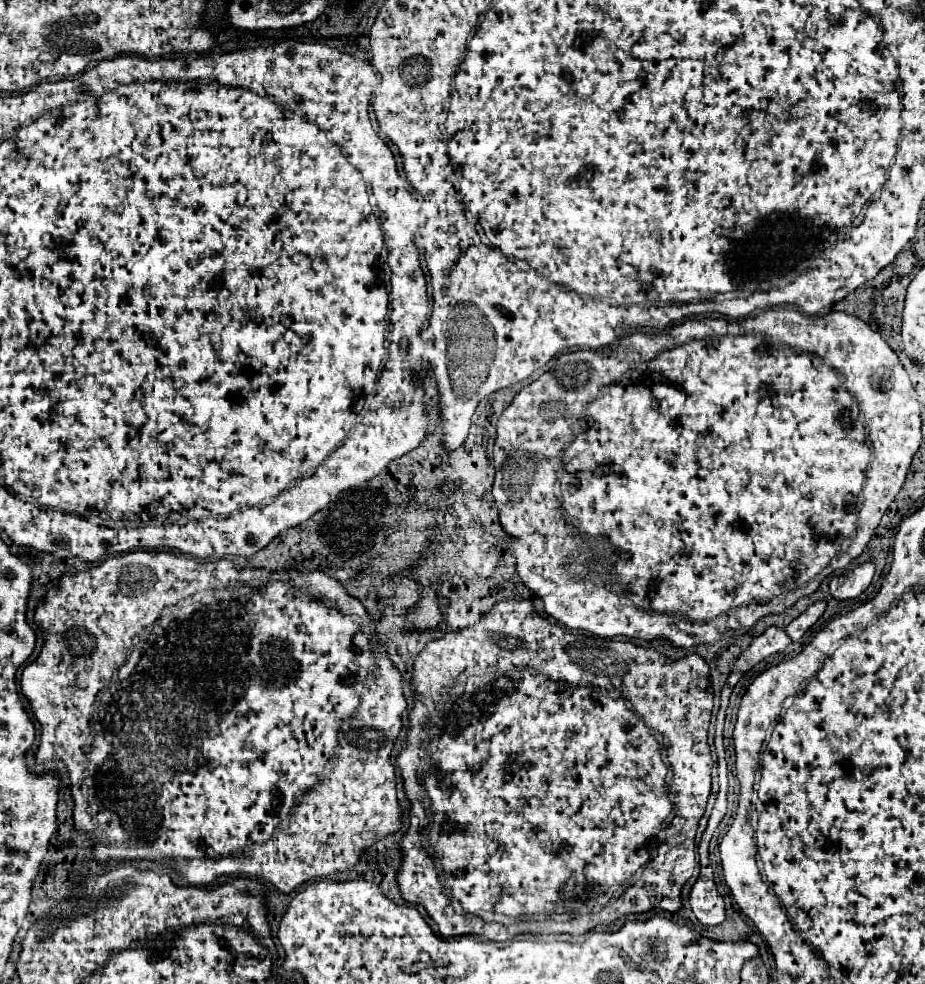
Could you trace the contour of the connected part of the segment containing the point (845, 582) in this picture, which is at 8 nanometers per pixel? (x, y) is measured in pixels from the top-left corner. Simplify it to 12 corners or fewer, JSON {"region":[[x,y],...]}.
{"region":[[874,562],[832,578],[836,600],[858,598],[870,586]]}

